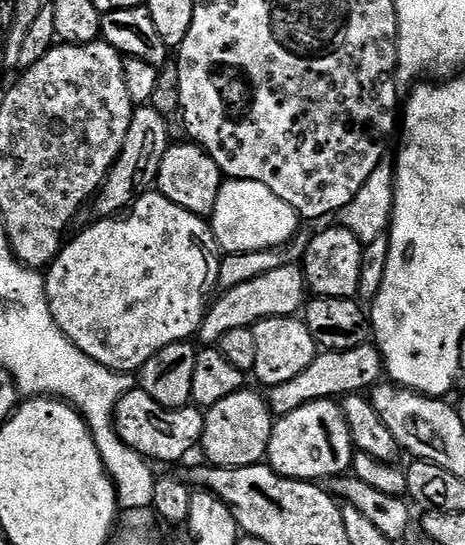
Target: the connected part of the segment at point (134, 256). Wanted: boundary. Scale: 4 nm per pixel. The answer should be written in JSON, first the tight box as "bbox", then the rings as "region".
{"bbox":[45,189,219,373],"region":[[[150,189],[138,196],[127,214],[100,219],[101,221],[81,232],[79,237],[73,238],[70,242],[68,240],[62,246],[60,254],[48,266],[45,273],[45,292],[48,297],[48,307],[51,309],[54,319],[57,320],[57,324],[63,329],[65,336],[72,339],[73,344],[80,351],[87,353],[87,357],[99,361],[99,365],[109,367],[112,371],[118,373],[137,373],[140,372],[141,366],[147,361],[151,361],[151,357],[155,357],[155,353],[159,353],[159,349],[163,349],[172,343],[183,343],[192,340],[200,332],[201,323],[205,319],[207,310],[205,294],[208,293],[209,287],[211,291],[217,286],[215,268],[218,266],[219,259],[218,256],[213,256],[215,240],[210,224],[202,216],[175,205],[175,201],[171,201],[156,189]]]}

